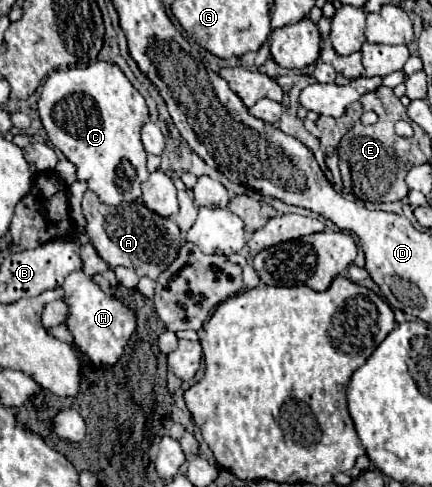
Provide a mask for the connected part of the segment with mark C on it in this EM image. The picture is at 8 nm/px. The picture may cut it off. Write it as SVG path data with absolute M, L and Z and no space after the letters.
M97 61L89 67L53 71L43 83L37 107L49 141L77 167L77 179L87 181L89 189L95 191L105 205L119 205L121 201L135 201L141 197L141 185L147 181L149 171L145 167L147 153L143 149L139 131L149 119L149 109L143 95L131 85L119 65L111 61Z

